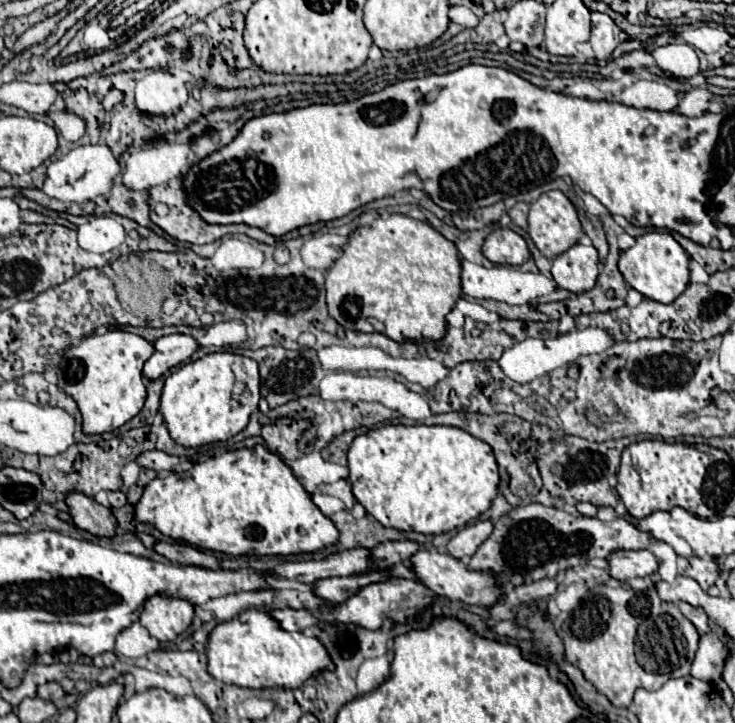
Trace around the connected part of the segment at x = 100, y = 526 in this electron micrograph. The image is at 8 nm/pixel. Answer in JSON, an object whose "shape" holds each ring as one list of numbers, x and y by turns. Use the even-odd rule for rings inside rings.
{"shape":[[68,494,66,504,70,508,70,516,74,524,94,536,108,536,112,538,116,534,118,522,110,508,100,506,94,498,88,498,84,494]]}

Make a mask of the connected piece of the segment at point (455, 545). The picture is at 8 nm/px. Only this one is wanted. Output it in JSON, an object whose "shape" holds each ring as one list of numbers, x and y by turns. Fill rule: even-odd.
{"shape":[[480,520,476,524,470,524,466,528,462,528,448,544,446,550,458,558,458,560,466,560,470,558,478,546,488,538,488,534,492,532,492,524,488,520]]}

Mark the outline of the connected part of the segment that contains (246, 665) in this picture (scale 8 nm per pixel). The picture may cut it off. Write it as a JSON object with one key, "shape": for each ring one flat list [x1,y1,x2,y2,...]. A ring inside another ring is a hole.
{"shape":[[248,608,240,612,234,620,218,624,208,638,208,672,224,684,234,684,240,688,300,688,310,676,324,670,334,670,334,662,326,646,302,632,286,632,280,628,278,620,272,618,268,610]]}

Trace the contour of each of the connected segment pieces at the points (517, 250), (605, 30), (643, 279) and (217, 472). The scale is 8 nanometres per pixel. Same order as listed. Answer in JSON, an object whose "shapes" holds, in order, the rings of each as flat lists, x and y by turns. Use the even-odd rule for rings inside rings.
{"shapes":[[[510,228,494,230,484,242,484,256,502,266,520,266,530,258,526,240]],[[592,12,592,36,590,36,590,46,596,52,598,60,606,60,612,56,614,48,618,46,618,36,620,28,614,24,614,20,606,14]],[[648,232,636,238,636,244,632,248,622,252,618,268,624,280,642,296,662,304,670,304,688,286,688,276,690,276,688,264,690,264,688,252,668,232]],[[264,446,242,448,226,452,218,458,194,464,194,468,182,474,168,474,154,478,136,504,136,520,152,524,162,534,196,546,200,550,212,550,232,556,290,556,318,552,338,542,338,530,330,518,326,518,304,486,296,480,286,462,266,450]]]}

